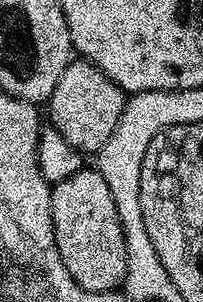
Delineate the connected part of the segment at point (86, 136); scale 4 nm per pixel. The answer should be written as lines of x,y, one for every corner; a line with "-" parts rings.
73,59
61,71
61,79
57,79
57,87
53,87
53,95
49,99
51,105
50,128
61,131
61,135
67,142
73,143
77,151
84,155
98,154
101,147
105,147
109,135
113,135
113,127
117,127
117,119
121,119
121,111
127,106
127,97
123,89
105,75
105,71
98,69
92,61

